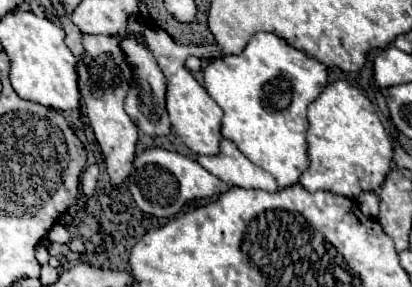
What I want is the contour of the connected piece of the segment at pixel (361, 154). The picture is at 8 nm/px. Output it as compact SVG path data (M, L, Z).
M346 80L328 84L320 98L310 104L308 120L310 168L298 178L304 190L328 190L336 196L356 200L360 194L382 186L390 172L394 148L376 108L358 88L350 86Z

